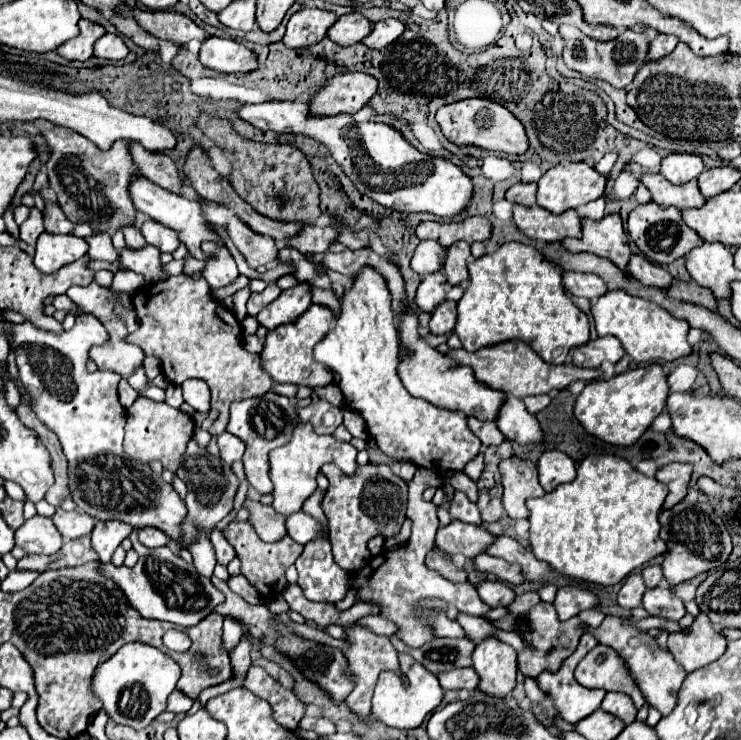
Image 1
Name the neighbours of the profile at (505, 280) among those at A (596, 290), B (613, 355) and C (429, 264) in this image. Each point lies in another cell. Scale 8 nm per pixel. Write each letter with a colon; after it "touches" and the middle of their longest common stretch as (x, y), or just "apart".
A: touches (563, 284)
B: touches (575, 347)
C: apart

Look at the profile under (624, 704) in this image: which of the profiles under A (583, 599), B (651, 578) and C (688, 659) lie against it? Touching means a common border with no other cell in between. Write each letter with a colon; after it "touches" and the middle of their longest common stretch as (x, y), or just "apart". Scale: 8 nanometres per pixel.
A: apart
B: apart
C: apart

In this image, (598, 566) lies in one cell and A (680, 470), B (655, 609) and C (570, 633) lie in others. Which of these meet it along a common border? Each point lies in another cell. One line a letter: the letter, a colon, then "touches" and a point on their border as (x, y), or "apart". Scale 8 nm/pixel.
A: touches (667, 489)
B: apart
C: apart

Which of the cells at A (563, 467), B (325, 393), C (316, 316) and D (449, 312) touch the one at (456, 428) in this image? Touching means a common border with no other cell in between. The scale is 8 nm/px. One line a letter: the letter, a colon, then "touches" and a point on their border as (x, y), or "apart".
A: apart
B: touches (341, 393)
C: touches (317, 343)
D: apart

